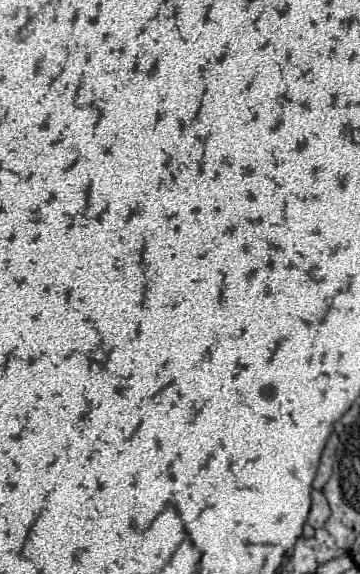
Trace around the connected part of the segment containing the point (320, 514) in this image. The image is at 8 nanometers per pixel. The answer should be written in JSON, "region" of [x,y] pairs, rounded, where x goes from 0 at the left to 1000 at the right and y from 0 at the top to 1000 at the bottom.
{"region":[[[864,855],[864,890],[858,890],[858,904],[853,911],[869,918],[869,922],[886,922],[919,897],[919,887],[914,887],[914,876],[903,869],[903,862],[892,855]]]}

